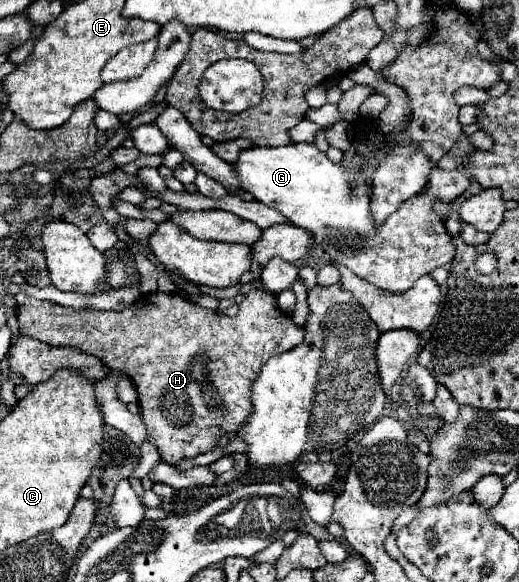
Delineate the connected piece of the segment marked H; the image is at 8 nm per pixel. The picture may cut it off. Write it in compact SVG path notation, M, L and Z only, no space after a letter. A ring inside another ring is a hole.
M252 289L244 295L240 309L234 317L226 317L212 309L204 309L178 293L148 293L124 311L98 311L98 309L72 309L52 301L26 299L18 305L20 335L34 337L54 347L74 347L80 353L94 355L104 365L126 373L138 391L138 403L142 419L148 429L148 439L158 447L162 459L170 465L184 457L196 457L212 451L224 433L242 429L252 413L252 383L260 373L260 367L274 355L290 351L302 343L304 331L278 309L272 293Z

